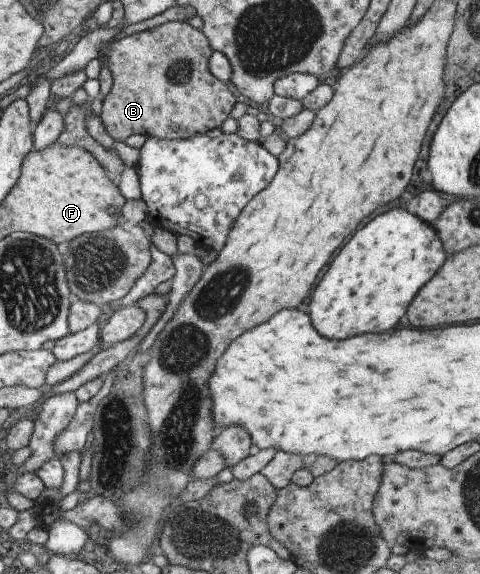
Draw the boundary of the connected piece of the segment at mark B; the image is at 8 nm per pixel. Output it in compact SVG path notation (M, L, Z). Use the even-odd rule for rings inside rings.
M168 22L160 28L144 30L140 34L140 44L138 33L100 44L96 58L107 65L112 79L110 90L102 95L100 112L108 136L122 142L135 133L162 140L186 139L220 127L230 115L236 99L225 84L206 70L211 54L212 48L201 30L185 22ZM158 54L164 56L162 62L154 60ZM202 62L206 64L202 66ZM166 64L166 78L148 76L148 66L158 66L160 74L160 68Z

